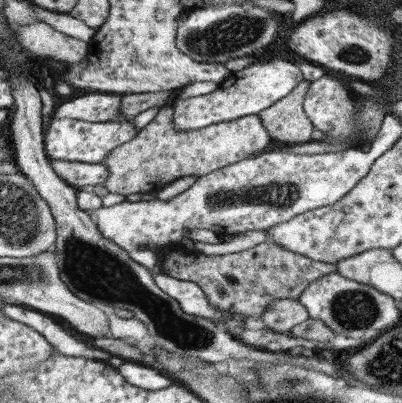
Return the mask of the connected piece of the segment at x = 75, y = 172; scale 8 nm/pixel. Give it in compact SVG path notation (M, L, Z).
M49 158L52 169L67 184L87 188L104 183L107 171L102 164L78 163Z

